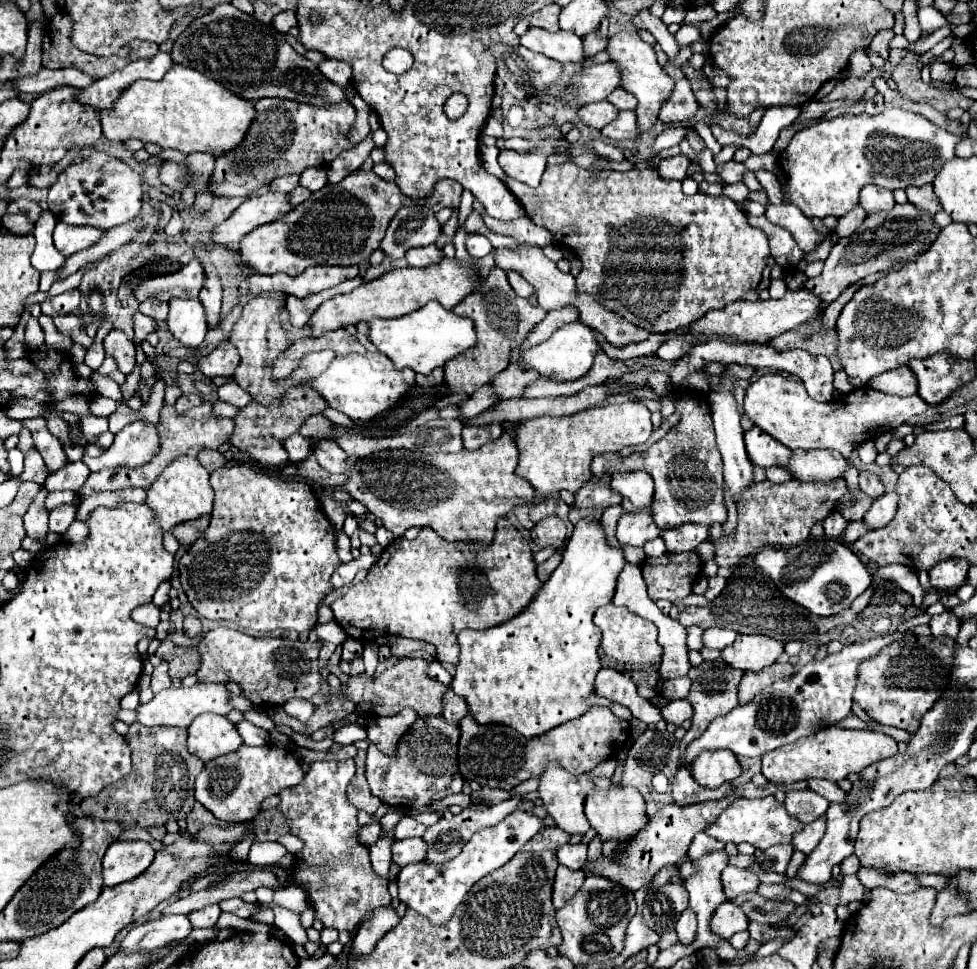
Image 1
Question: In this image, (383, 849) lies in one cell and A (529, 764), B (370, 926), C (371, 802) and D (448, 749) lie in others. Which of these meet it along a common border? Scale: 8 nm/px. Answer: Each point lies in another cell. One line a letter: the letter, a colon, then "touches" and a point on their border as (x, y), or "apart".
A: apart
B: apart
C: apart
D: apart

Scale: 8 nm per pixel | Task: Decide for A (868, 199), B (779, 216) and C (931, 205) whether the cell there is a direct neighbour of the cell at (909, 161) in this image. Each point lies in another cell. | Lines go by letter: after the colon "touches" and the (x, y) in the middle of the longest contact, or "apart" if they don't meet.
A: touches (876, 185)
B: touches (800, 209)
C: touches (918, 185)

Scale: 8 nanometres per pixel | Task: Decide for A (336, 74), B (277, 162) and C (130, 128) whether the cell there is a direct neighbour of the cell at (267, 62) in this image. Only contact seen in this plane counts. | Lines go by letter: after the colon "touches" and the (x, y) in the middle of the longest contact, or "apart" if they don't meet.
A: touches (328, 78)
B: touches (299, 101)
C: touches (214, 80)

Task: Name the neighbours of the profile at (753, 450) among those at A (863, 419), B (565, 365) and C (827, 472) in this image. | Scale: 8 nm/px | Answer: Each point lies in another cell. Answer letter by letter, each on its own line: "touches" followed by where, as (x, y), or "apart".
A: touches (772, 437)
B: apart
C: touches (789, 458)

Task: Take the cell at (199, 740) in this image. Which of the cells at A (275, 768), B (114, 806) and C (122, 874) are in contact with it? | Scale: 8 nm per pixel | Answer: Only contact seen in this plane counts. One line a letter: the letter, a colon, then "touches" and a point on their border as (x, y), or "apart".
A: touches (223, 754)
B: touches (188, 750)
C: apart

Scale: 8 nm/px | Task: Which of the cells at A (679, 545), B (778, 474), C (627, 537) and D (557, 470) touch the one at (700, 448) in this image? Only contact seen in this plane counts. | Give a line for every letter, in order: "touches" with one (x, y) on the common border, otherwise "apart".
A: touches (686, 522)
B: apart
C: touches (654, 520)
D: touches (598, 454)

